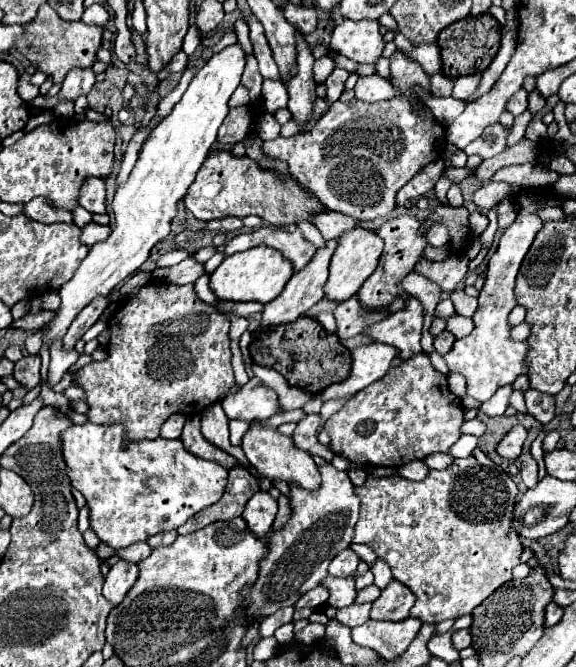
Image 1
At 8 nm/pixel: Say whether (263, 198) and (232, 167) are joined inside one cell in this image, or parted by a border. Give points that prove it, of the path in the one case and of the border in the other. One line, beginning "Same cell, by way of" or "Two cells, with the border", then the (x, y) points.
Same cell, by way of (243, 193)

